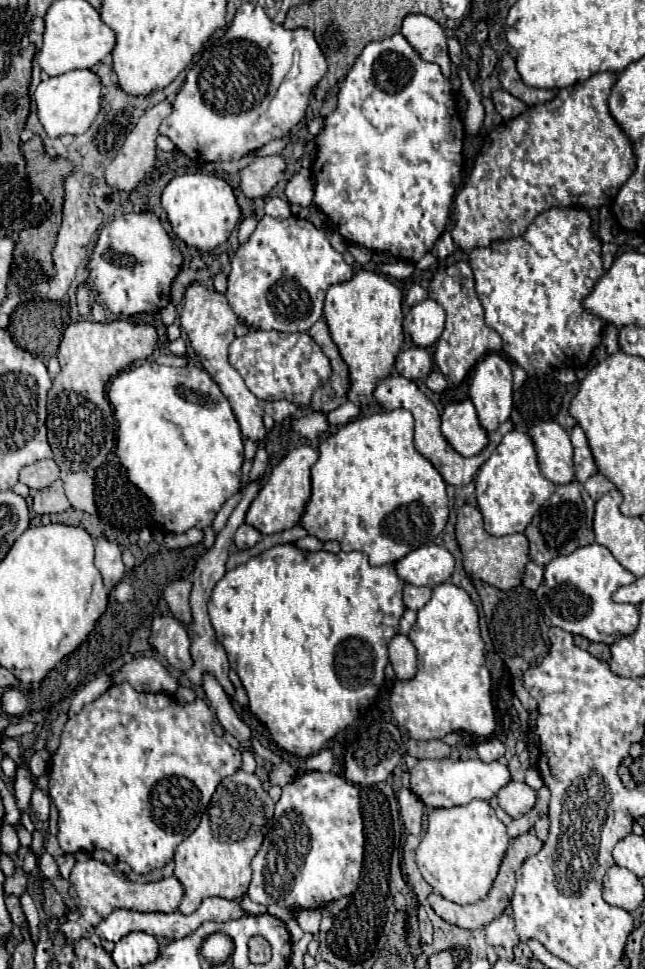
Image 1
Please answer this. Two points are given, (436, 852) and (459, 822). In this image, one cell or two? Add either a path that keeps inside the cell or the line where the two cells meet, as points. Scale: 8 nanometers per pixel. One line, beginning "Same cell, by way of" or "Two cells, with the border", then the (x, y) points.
Same cell, by way of (453, 840)

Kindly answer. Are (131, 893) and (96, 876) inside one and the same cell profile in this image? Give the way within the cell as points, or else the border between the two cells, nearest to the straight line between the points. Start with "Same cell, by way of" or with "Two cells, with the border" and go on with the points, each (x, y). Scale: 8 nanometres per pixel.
Same cell, by way of (121, 892)

